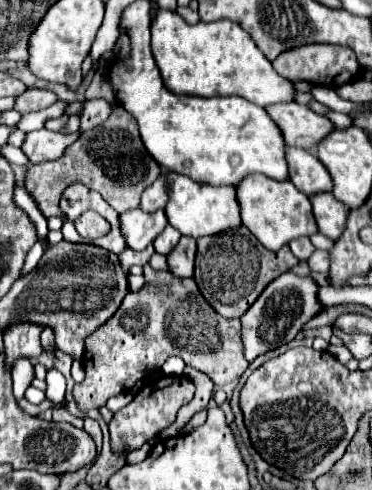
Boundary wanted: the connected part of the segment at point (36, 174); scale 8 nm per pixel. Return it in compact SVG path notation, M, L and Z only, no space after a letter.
M103 74L93 76L93 82L87 88L85 98L105 98L111 104L111 116L101 126L81 132L81 136L65 150L61 158L31 164L25 176L25 188L29 190L33 202L45 218L59 216L61 220L65 220L59 208L59 196L73 182L83 182L89 190L99 192L119 214L139 208L139 198L143 190L151 186L161 174L159 164L143 148L135 118L129 112L125 112L123 106L117 102L111 84Z

